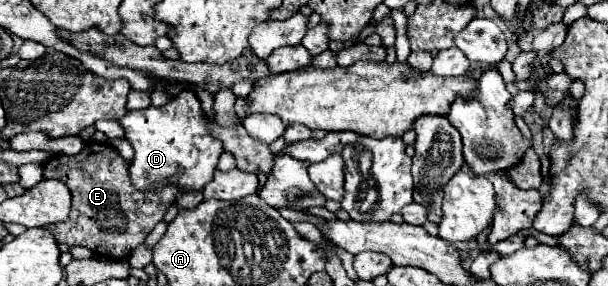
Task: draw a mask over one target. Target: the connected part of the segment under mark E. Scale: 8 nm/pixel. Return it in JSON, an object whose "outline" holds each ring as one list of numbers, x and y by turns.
{"outline":[[89,142,85,144,85,148,75,154,75,156,51,156,45,164,43,164,43,178,57,178,63,180,67,184,67,188,71,190,73,196,73,204,71,204,71,214,65,222,59,224,51,224,47,226,53,236,59,242,65,242,69,246,77,244,77,246,85,246,91,248,97,256,107,258,107,260,127,260,131,256,131,252,145,240,145,236,153,230,153,226,163,220,167,208,173,204,175,196,177,196,177,188,175,184,165,184,163,188,149,188,149,190,137,190,131,184,129,178,129,170,127,170,127,162,121,158,121,154,109,146,103,144,103,152,97,152,97,144]]}

